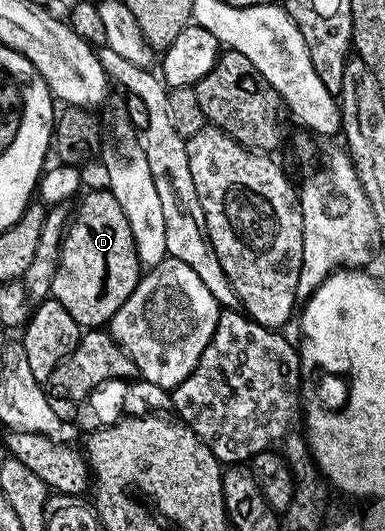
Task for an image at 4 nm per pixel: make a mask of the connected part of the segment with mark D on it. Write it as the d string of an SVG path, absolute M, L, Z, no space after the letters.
M106 187L85 193L81 194L82 202L79 203L78 210L72 213L72 220L62 234L62 250L58 256L58 266L50 284L50 292L53 300L64 303L68 315L72 315L78 325L102 327L112 320L116 311L120 311L124 299L132 295L144 266L139 263L136 255L136 243L132 239L132 227L128 227L128 215L124 215L124 207L116 203L116 195L112 195Z

